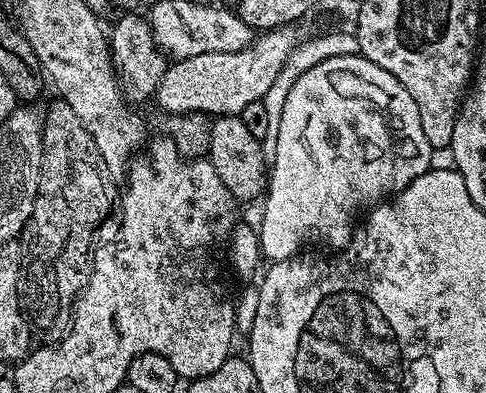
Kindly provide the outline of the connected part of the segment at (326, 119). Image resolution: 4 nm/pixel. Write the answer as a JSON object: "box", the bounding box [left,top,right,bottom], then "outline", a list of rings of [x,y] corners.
{"box":[258,52,434,263],"outline":[[[341,52],[330,60],[322,60],[322,64],[314,64],[314,68],[310,68],[310,72],[302,72],[302,76],[298,76],[298,80],[294,80],[294,88],[290,88],[290,92],[286,96],[286,104],[282,104],[282,120],[274,127],[275,138],[276,151],[273,154],[271,151],[270,154],[270,177],[268,189],[263,197],[265,216],[258,227],[260,253],[269,263],[292,258],[305,248],[331,248],[336,252],[343,250],[352,242],[352,235],[361,215],[371,210],[379,202],[403,192],[410,183],[418,180],[418,176],[422,176],[434,166],[434,162],[432,162],[434,151],[426,140],[426,135],[422,133],[422,120],[418,116],[418,104],[414,104],[410,92],[406,92],[406,88],[402,88],[402,84],[398,84],[398,80],[394,80],[394,76],[390,76],[390,72],[386,72],[386,68],[378,68],[378,64],[366,60],[360,53]]]}

